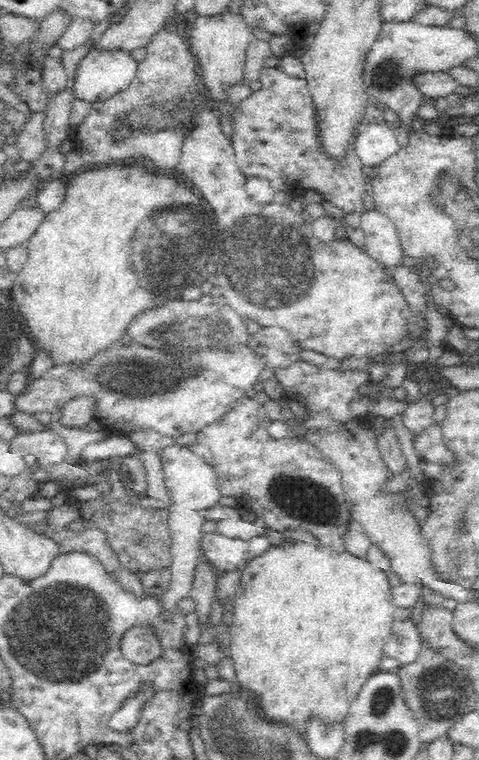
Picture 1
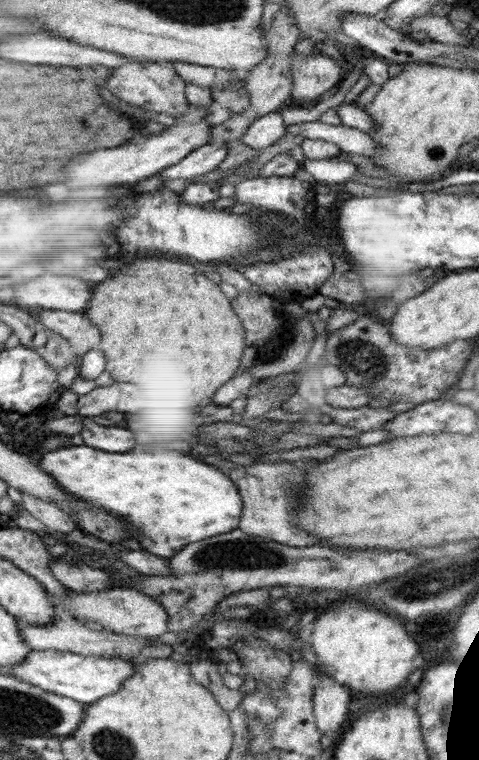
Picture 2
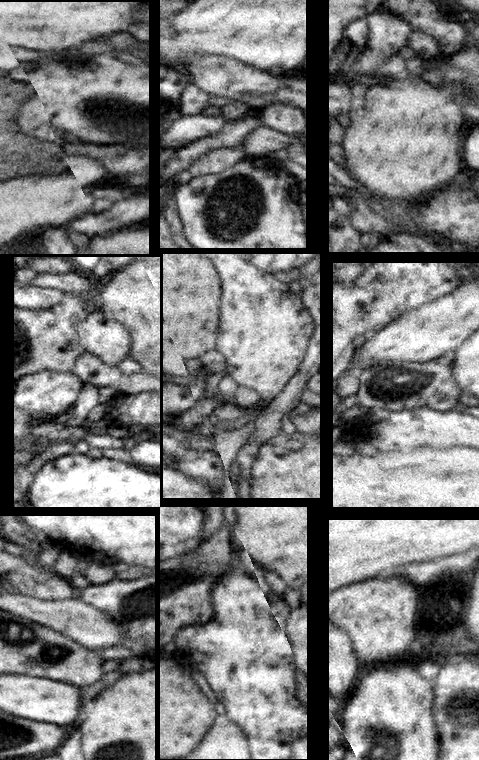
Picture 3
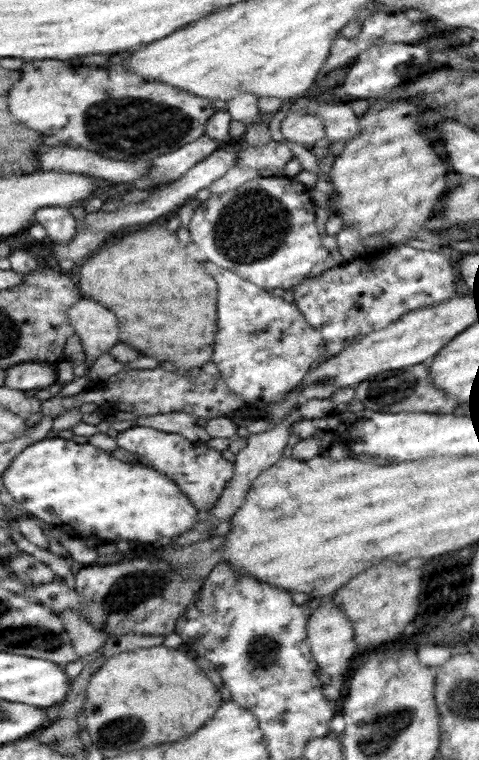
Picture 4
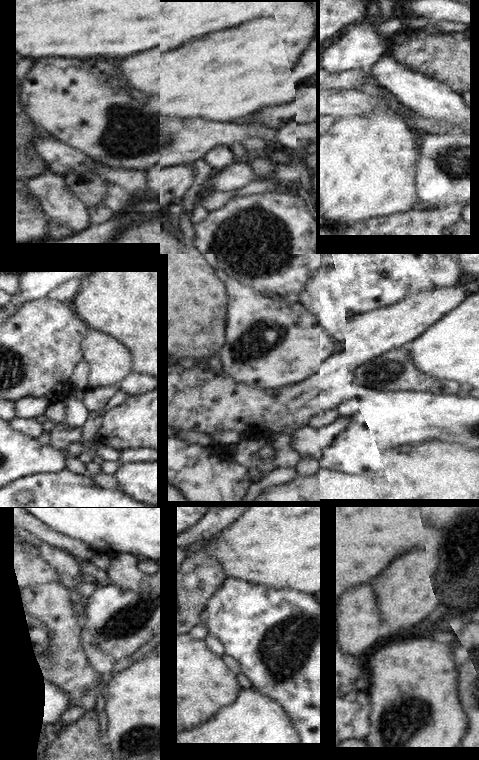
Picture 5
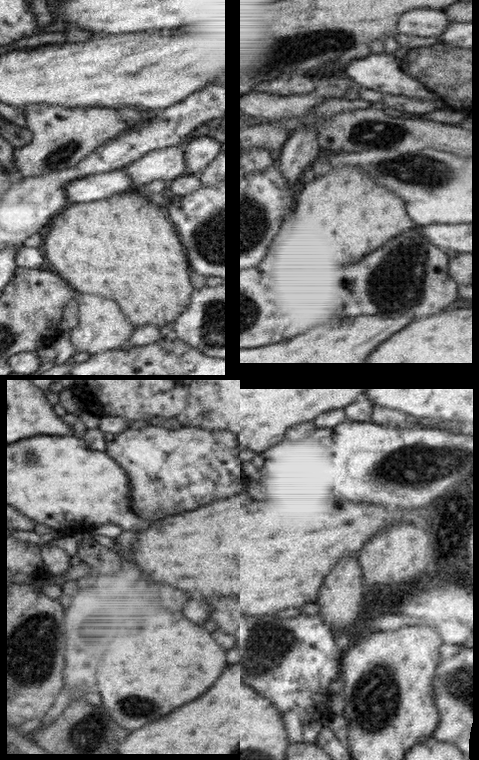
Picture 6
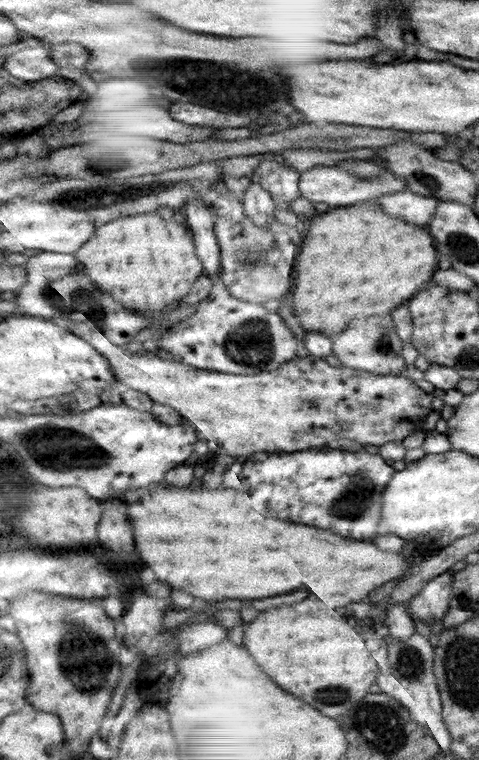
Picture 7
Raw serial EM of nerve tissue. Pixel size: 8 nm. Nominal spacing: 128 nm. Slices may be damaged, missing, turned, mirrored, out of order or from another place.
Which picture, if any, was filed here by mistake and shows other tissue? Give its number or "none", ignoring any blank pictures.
1

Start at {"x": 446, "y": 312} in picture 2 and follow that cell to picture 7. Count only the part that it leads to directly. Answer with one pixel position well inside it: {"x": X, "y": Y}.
{"x": 304, "y": 404}

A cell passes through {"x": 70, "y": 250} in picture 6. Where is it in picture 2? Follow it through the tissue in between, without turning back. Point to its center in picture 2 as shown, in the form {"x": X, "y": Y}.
{"x": 166, "y": 327}

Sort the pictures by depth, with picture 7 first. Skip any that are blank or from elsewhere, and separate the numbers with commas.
7, 6, 5, 4, 3, 2

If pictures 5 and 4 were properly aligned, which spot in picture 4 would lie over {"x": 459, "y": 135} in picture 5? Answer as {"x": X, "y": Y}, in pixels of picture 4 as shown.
{"x": 473, "y": 167}

